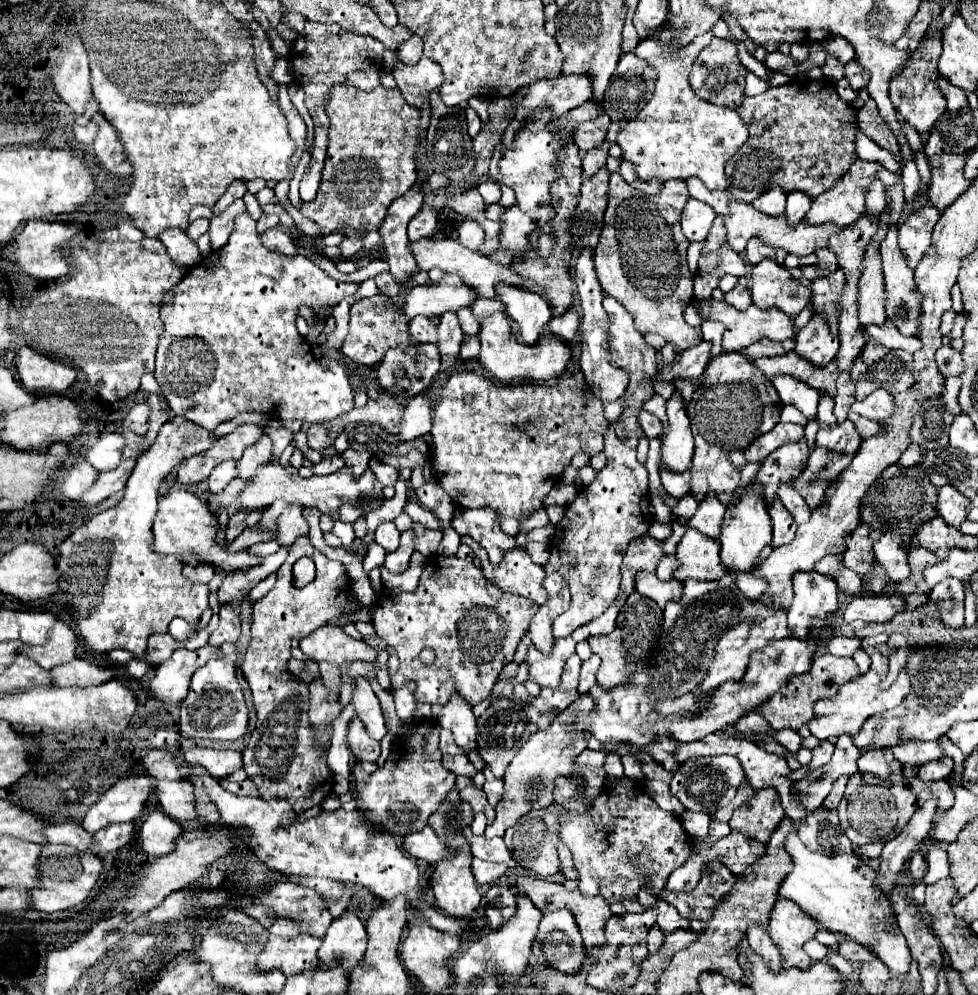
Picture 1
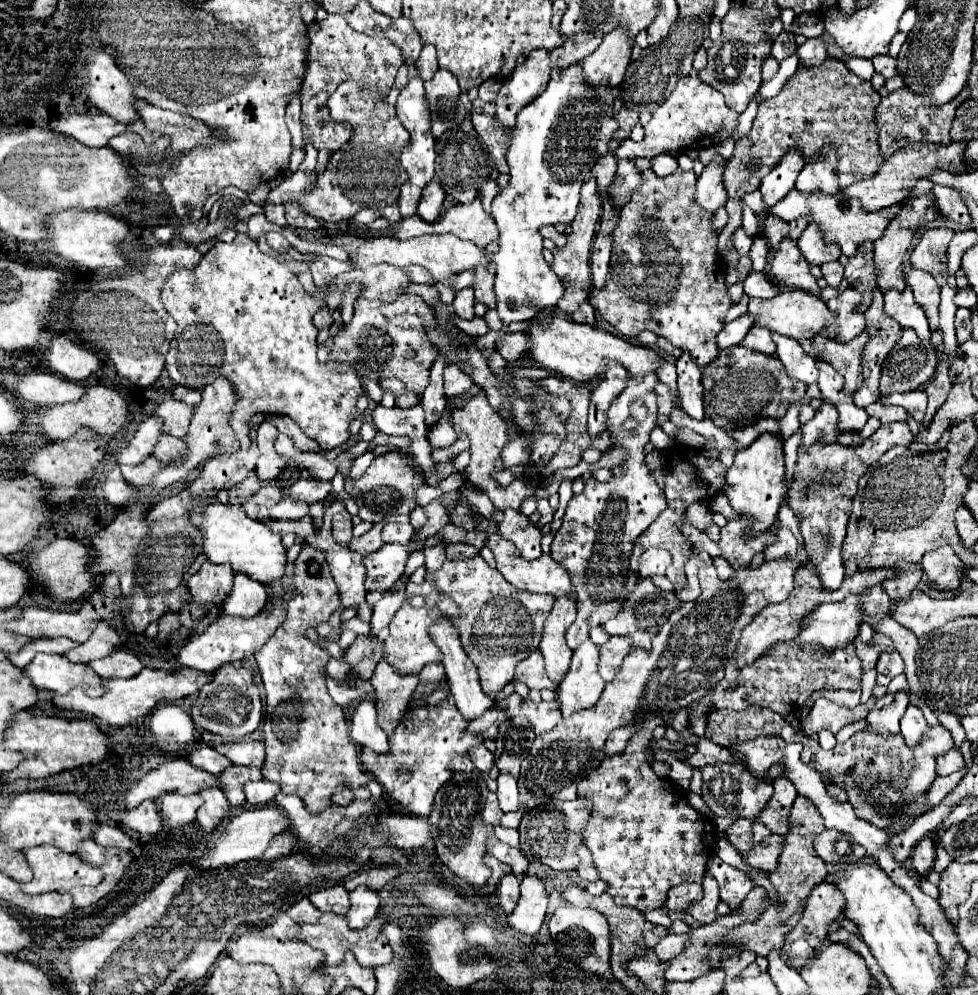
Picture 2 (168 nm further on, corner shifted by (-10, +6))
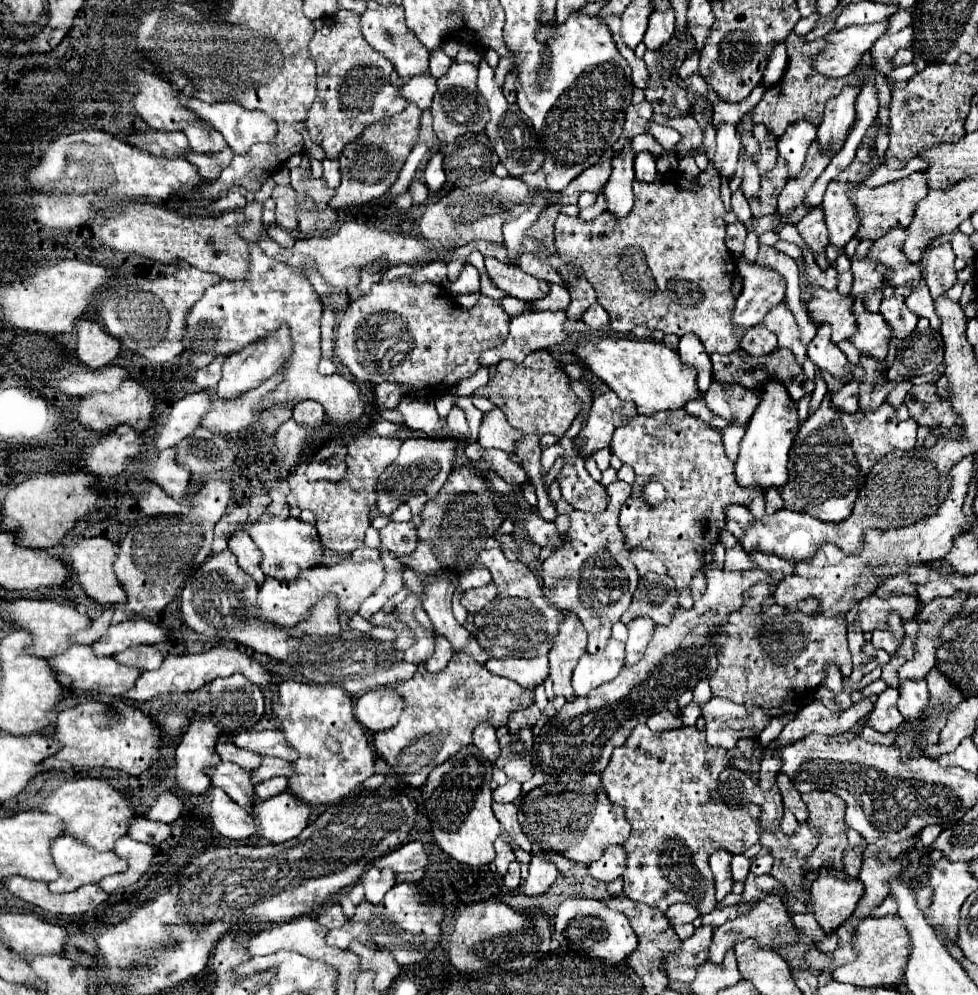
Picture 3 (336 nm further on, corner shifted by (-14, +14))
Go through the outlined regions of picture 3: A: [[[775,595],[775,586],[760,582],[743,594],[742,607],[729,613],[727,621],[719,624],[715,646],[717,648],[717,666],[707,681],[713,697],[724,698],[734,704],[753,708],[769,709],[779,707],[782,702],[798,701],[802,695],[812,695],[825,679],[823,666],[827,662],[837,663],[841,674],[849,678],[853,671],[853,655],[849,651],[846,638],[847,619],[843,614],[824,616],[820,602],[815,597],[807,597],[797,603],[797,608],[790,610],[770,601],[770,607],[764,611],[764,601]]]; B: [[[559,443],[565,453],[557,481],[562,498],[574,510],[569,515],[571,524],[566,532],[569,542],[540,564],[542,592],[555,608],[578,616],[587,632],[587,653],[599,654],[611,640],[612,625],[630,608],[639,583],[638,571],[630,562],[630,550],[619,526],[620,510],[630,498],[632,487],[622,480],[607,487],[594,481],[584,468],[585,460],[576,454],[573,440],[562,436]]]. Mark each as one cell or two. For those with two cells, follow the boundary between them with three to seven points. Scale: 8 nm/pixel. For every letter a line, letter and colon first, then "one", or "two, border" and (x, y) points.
A: one
B: two, border (606, 487), (608, 502), (601, 512), (588, 513), (582, 510), (574, 510)

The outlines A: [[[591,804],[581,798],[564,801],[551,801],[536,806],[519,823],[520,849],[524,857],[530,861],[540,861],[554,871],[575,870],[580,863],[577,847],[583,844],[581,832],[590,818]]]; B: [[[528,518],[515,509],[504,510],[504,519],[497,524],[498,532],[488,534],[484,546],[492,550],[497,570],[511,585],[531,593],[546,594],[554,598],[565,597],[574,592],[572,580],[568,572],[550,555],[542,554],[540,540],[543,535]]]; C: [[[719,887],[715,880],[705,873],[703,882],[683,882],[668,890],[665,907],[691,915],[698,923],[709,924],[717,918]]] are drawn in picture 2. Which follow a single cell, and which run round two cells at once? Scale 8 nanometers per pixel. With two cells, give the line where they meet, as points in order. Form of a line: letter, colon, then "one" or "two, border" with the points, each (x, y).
A: one
B: two, border (497, 533), (509, 541), (514, 546), (516, 553), (523, 559), (531, 559), (542, 555)
C: two, border (703, 882), (702, 896), (689, 901), (683, 909)

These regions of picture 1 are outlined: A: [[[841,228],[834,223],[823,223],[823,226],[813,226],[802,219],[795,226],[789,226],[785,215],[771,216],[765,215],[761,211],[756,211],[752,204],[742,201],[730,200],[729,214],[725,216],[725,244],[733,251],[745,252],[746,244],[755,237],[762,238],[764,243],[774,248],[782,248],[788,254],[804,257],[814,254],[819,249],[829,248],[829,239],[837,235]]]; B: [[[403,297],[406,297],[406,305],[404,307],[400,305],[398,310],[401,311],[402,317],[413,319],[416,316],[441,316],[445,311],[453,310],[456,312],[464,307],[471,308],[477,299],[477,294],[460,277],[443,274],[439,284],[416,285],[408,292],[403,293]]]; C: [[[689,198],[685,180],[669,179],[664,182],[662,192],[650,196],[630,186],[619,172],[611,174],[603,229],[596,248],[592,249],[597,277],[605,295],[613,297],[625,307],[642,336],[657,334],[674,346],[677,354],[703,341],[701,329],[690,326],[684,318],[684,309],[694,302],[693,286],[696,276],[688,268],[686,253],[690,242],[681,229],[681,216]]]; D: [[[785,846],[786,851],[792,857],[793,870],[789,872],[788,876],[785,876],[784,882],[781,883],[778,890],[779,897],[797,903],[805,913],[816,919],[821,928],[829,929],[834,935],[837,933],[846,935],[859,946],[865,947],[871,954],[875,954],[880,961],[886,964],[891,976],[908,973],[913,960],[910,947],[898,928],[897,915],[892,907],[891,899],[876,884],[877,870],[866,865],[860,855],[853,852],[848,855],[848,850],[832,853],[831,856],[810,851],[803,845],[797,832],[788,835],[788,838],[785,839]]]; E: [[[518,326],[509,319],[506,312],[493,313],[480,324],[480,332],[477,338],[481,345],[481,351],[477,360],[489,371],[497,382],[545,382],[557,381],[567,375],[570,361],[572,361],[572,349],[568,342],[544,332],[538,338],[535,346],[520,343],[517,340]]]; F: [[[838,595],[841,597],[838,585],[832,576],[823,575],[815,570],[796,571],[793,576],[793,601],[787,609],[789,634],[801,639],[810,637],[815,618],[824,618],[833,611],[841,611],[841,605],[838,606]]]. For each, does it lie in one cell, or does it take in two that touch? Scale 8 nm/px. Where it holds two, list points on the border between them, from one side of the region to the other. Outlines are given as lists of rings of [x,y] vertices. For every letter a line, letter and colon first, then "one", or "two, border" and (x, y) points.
A: one
B: one
C: one
D: one
E: one
F: one

